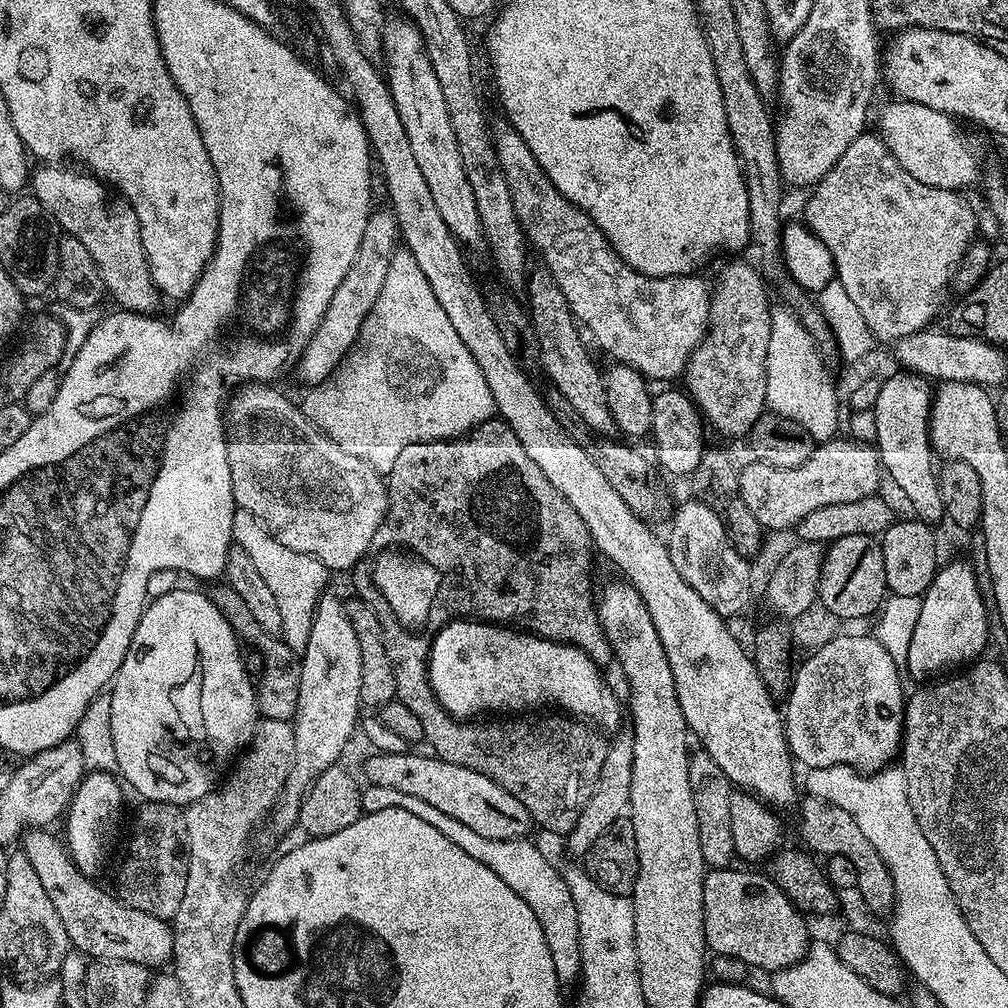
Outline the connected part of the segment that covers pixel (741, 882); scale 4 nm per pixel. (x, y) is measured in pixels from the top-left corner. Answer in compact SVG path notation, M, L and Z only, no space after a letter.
M729 866L727 868L713 868L704 877L704 933L708 939L709 949L717 956L733 956L734 958L742 958L742 962L748 964L749 969L756 970L756 968L761 968L765 974L771 974L774 972L780 972L783 968L789 968L794 966L800 961L802 957L807 954L810 947L810 939L808 940L808 924L806 921L805 913L801 912L799 908L796 907L794 901L787 896L780 885L776 883L775 879L771 875L756 872L760 870L748 870L752 872L743 872L742 869L736 868L737 866Z

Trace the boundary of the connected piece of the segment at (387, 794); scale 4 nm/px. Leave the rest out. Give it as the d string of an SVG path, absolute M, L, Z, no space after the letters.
M368 784L360 793L360 807L364 812L377 812L378 810L390 810L401 808L410 810L410 814L418 814L422 822L430 822L434 830L442 830L454 846L462 846L470 858L478 858L478 862L485 864L542 922L542 930L546 934L546 946L550 946L550 958L554 958L554 970L562 982L575 981L580 975L580 930L578 928L578 910L574 906L574 898L570 894L570 886L562 878L558 870L538 850L538 846L528 838L522 840L499 840L498 838L482 838L466 826L466 822L458 822L458 818L450 818L450 814L442 814L435 806L429 806L419 798L411 794L402 794L402 790L386 790L386 786L374 786Z

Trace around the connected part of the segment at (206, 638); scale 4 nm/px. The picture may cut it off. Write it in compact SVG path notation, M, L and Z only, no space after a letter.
M174 590L153 599L145 607L130 650L126 650L126 658L110 685L112 701L108 704L111 752L116 755L119 775L126 784L128 779L129 789L132 787L144 796L140 798L190 805L217 787L226 772L224 764L231 765L252 743L252 735L262 717L258 688L253 677L252 680L248 677L240 648L242 644L236 631L226 622L222 610L214 606L211 595L203 591Z

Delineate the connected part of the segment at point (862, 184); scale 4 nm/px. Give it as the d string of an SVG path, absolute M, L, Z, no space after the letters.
M861 134L858 138L854 138L854 142L850 142L850 146L846 150L846 154L842 154L842 158L838 158L838 162L827 172L820 183L811 189L812 197L808 200L808 205L804 208L803 223L809 232L815 234L819 240L826 242L826 250L830 250L830 254L836 263L836 276L839 282L846 288L850 297L859 301L862 316L866 320L869 328L872 330L875 339L880 342L895 342L906 338L910 334L920 332L923 328L929 327L933 323L932 320L940 312L940 307L944 304L944 295L948 292L948 287L953 287L956 274L965 263L969 249L972 247L976 236L976 216L972 213L972 208L963 200L959 191L951 188L935 188L934 186L926 186L922 182L918 182L918 178L914 178L914 174L908 174L898 162L898 158L889 150L879 134Z

